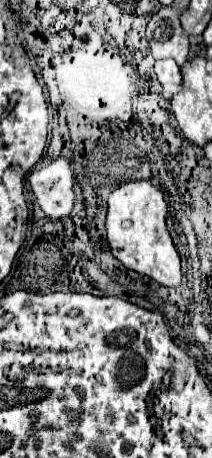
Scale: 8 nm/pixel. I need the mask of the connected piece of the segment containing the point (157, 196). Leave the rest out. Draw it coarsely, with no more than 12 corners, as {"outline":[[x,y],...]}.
{"outline":[[146,180],[108,198],[112,254],[162,286],[180,284],[164,194]]}

